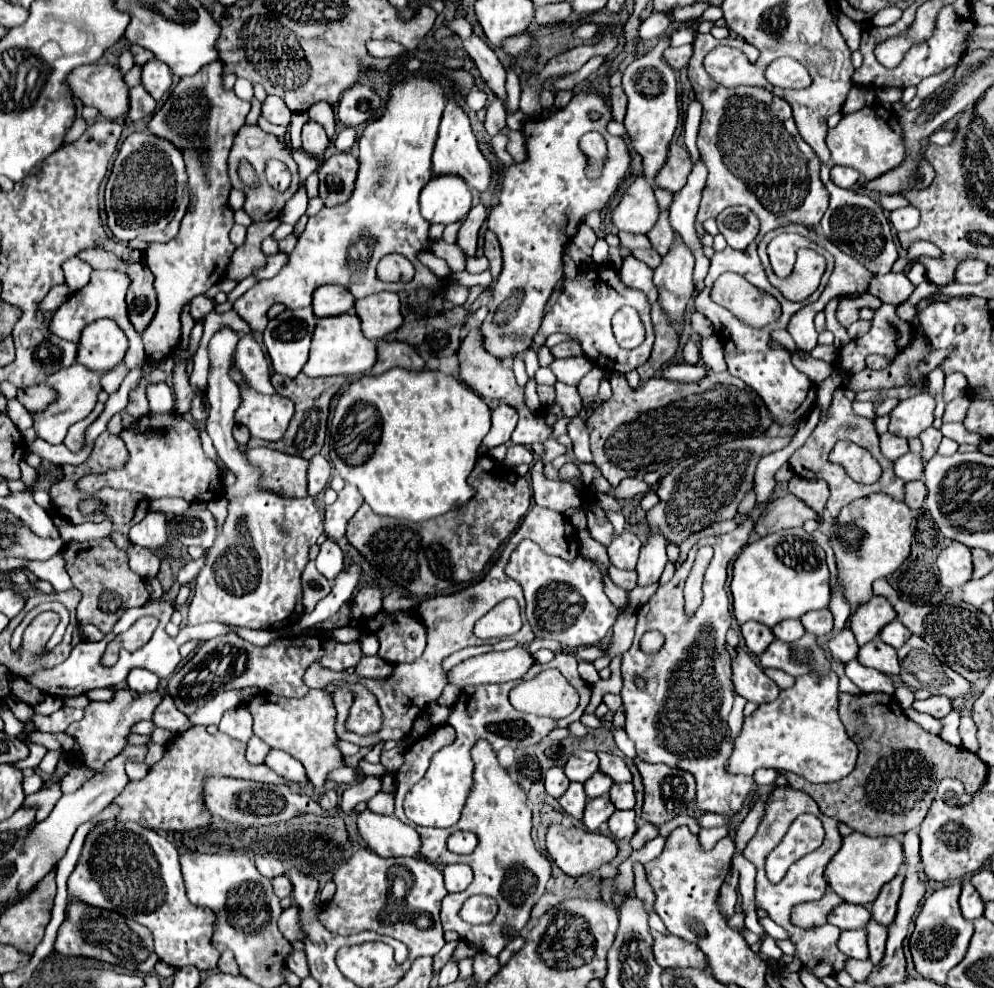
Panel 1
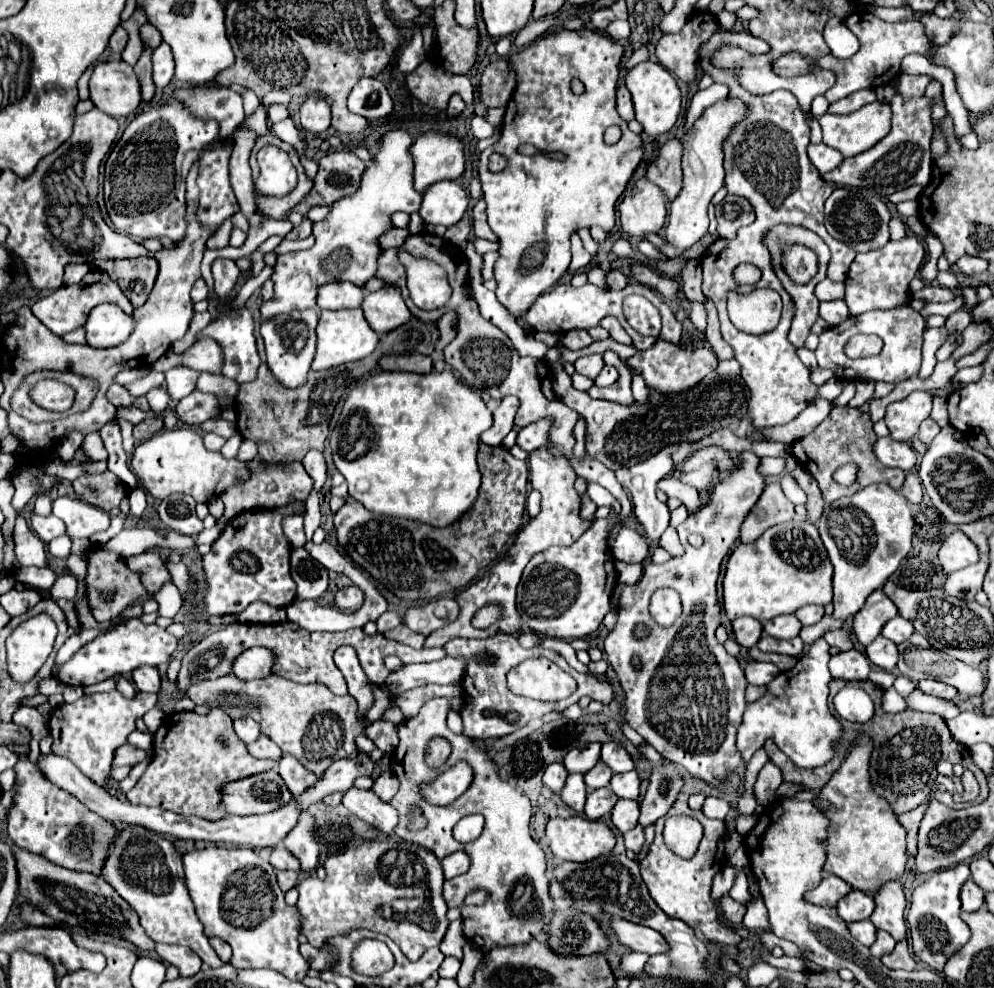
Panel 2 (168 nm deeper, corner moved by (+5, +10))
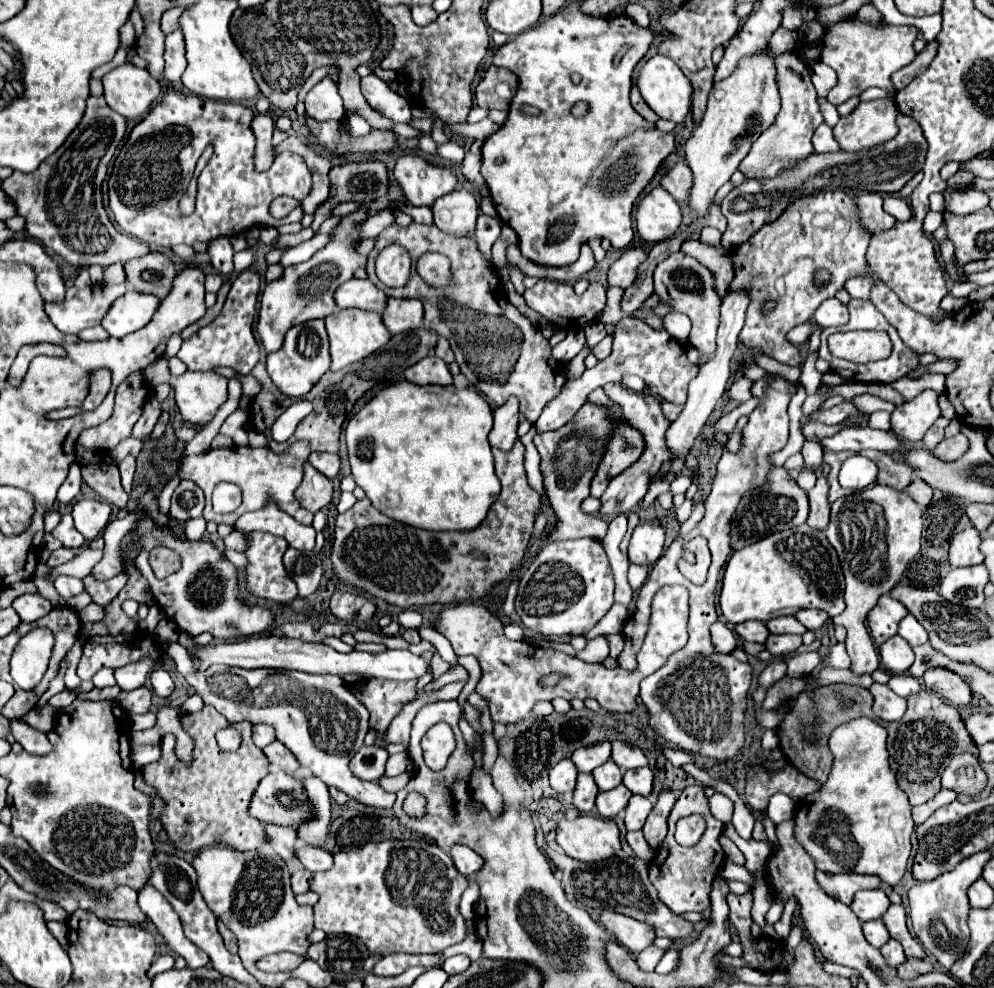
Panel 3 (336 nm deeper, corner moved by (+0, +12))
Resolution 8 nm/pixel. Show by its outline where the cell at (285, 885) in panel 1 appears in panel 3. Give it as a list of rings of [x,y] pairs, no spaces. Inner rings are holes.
[[[295,870],[291,874],[291,886],[295,894],[303,894],[309,890],[309,880],[313,878],[313,874],[309,870]]]

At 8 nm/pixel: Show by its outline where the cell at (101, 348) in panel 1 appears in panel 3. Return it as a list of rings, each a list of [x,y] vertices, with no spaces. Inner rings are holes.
[[[127,290],[127,294],[123,294],[111,304],[109,312],[105,314],[105,320],[101,320],[101,326],[109,332],[109,336],[123,338],[143,328],[155,314],[157,306],[159,306],[157,296]]]

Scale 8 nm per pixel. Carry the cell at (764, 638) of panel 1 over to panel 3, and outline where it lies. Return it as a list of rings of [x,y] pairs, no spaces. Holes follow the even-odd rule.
[[[759,620],[741,622],[741,624],[735,626],[735,632],[737,632],[743,640],[747,640],[747,642],[761,642],[761,644],[763,644],[763,642],[767,640],[767,636],[769,636],[767,626],[765,626],[763,622],[759,622]]]

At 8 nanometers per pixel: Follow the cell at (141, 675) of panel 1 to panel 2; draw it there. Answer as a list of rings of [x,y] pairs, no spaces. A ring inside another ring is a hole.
[[[140,666],[140,670],[132,672],[134,684],[140,692],[158,692],[160,690],[160,674],[158,668],[152,666]]]

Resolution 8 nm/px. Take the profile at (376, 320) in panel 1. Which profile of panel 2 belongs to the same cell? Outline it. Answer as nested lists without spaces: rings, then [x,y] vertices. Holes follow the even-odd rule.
[[[388,286],[368,294],[364,298],[362,310],[372,330],[376,330],[376,334],[380,336],[410,322],[412,318],[412,312],[408,310],[406,302],[400,296],[400,288],[396,286]]]

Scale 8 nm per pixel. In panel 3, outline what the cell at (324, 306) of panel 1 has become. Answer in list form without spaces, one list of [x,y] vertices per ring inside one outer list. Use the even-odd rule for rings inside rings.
[[[359,278],[347,280],[335,292],[335,304],[339,308],[361,308],[381,314],[385,300],[387,296],[383,290],[375,288],[369,280],[359,280]]]

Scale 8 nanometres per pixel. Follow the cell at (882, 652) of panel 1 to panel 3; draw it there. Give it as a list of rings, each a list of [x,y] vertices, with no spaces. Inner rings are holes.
[[[891,636],[885,644],[879,646],[881,664],[891,674],[903,674],[913,664],[913,650],[901,636]]]

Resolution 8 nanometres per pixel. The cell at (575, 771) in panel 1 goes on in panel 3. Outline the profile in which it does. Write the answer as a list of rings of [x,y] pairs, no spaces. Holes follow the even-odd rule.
[[[601,742],[601,744],[589,746],[589,748],[579,748],[571,756],[571,760],[579,772],[593,772],[597,766],[605,764],[609,758],[611,758],[611,744],[609,742]]]

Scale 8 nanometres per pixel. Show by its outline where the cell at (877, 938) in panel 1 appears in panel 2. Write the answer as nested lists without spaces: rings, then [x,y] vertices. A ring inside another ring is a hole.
[[[878,930],[878,938],[876,938],[876,942],[870,946],[870,952],[872,952],[876,958],[880,958],[880,956],[892,952],[894,946],[896,946],[896,940],[894,940],[890,934],[884,934],[884,930]]]

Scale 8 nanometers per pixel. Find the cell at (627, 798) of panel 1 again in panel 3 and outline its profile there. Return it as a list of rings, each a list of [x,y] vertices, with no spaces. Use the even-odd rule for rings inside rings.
[[[645,766],[645,768],[635,768],[635,770],[627,770],[623,776],[623,784],[639,796],[649,796],[651,788],[653,788],[653,772]]]

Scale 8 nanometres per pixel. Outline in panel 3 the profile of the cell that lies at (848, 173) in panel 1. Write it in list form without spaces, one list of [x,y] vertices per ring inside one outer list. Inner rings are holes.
[[[821,124],[815,134],[813,134],[813,148],[819,154],[827,154],[827,152],[837,152],[839,144],[831,134],[831,128],[827,124]]]

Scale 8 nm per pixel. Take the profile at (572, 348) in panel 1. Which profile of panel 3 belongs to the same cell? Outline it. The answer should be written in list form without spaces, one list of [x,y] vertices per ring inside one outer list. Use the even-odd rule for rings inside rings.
[[[593,322],[593,324],[585,326],[585,328],[583,328],[583,332],[585,332],[585,340],[587,340],[587,346],[589,346],[589,348],[597,346],[597,344],[607,336],[605,326],[603,326],[601,322]]]

